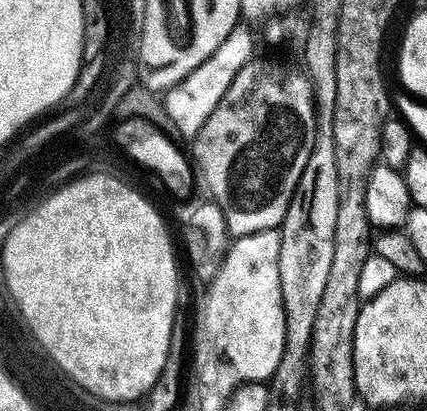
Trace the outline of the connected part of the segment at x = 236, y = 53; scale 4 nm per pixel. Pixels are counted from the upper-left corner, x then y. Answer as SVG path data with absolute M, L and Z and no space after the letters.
M238 22L231 30L231 34L227 34L227 38L219 46L219 50L215 50L215 54L211 54L211 58L207 58L202 64L195 66L195 70L191 70L191 74L187 74L187 78L183 78L183 82L171 86L163 93L167 118L171 122L175 122L178 137L192 138L199 134L203 122L207 122L207 118L211 118L211 110L215 110L215 106L219 106L223 94L227 94L231 82L235 82L235 76L239 74L239 70L243 70L243 66L254 59L253 32L248 27L252 28L248 23Z

